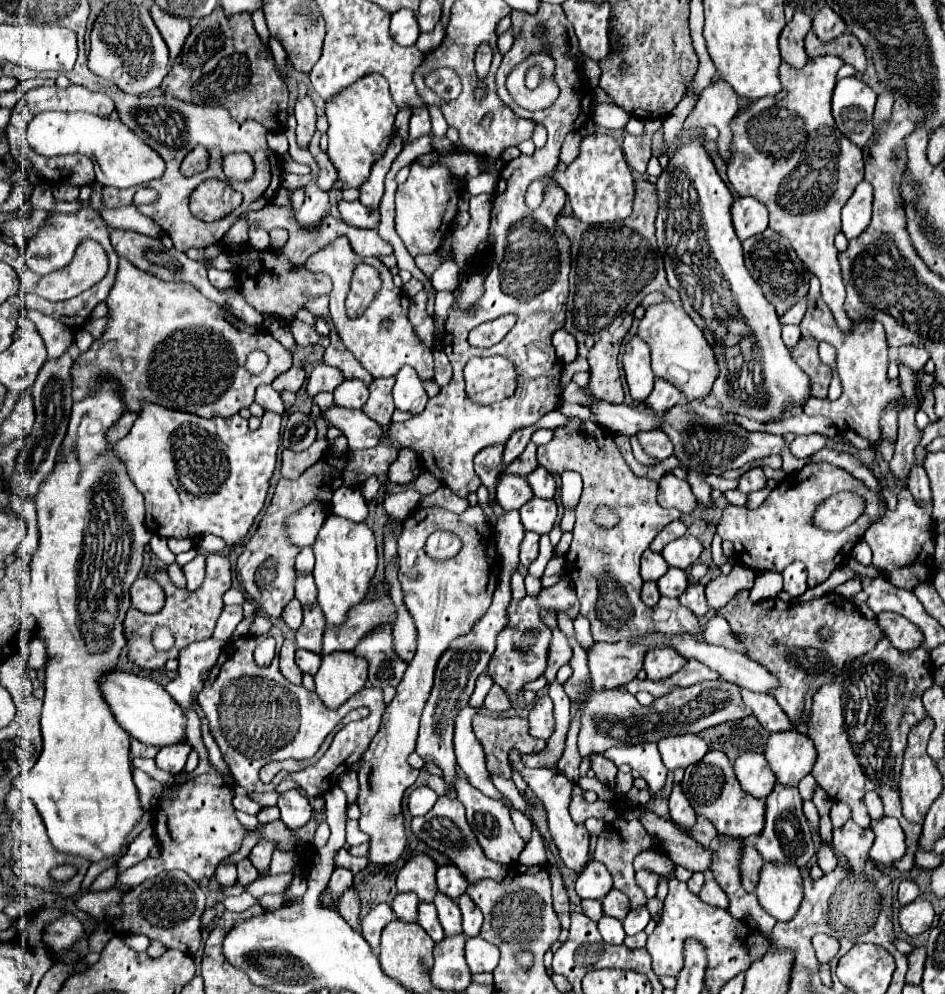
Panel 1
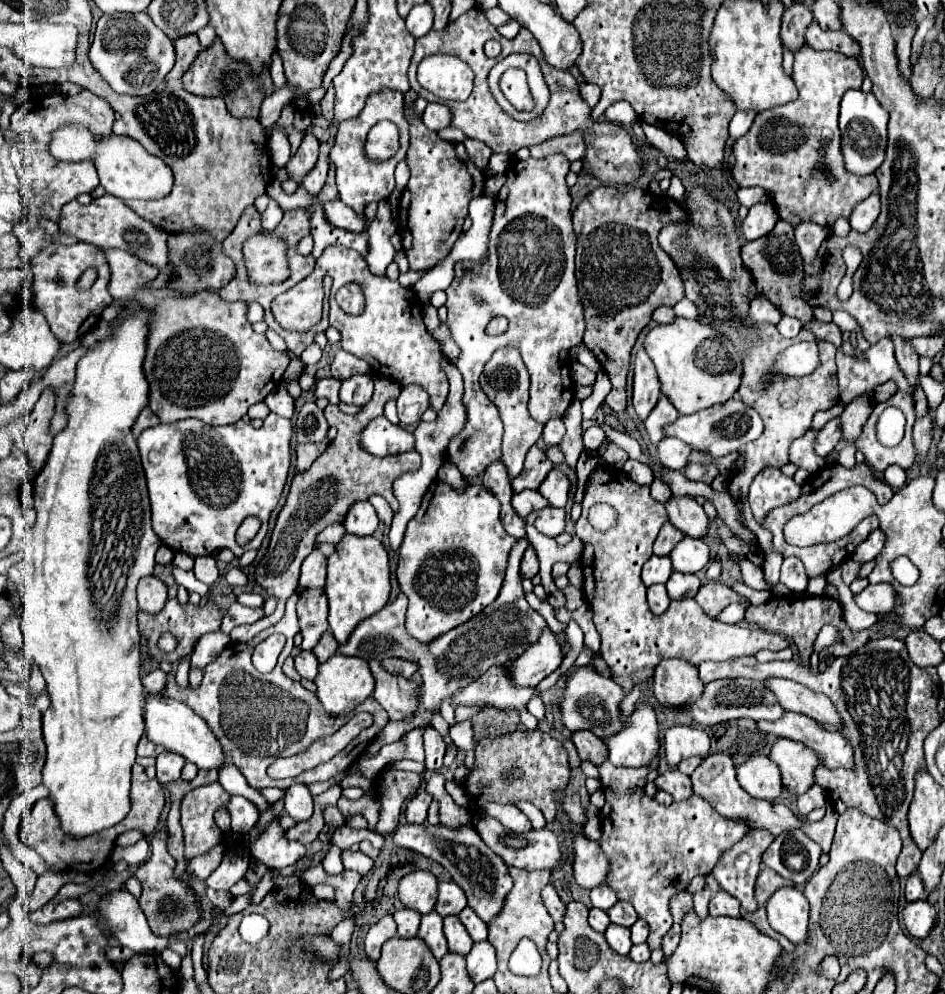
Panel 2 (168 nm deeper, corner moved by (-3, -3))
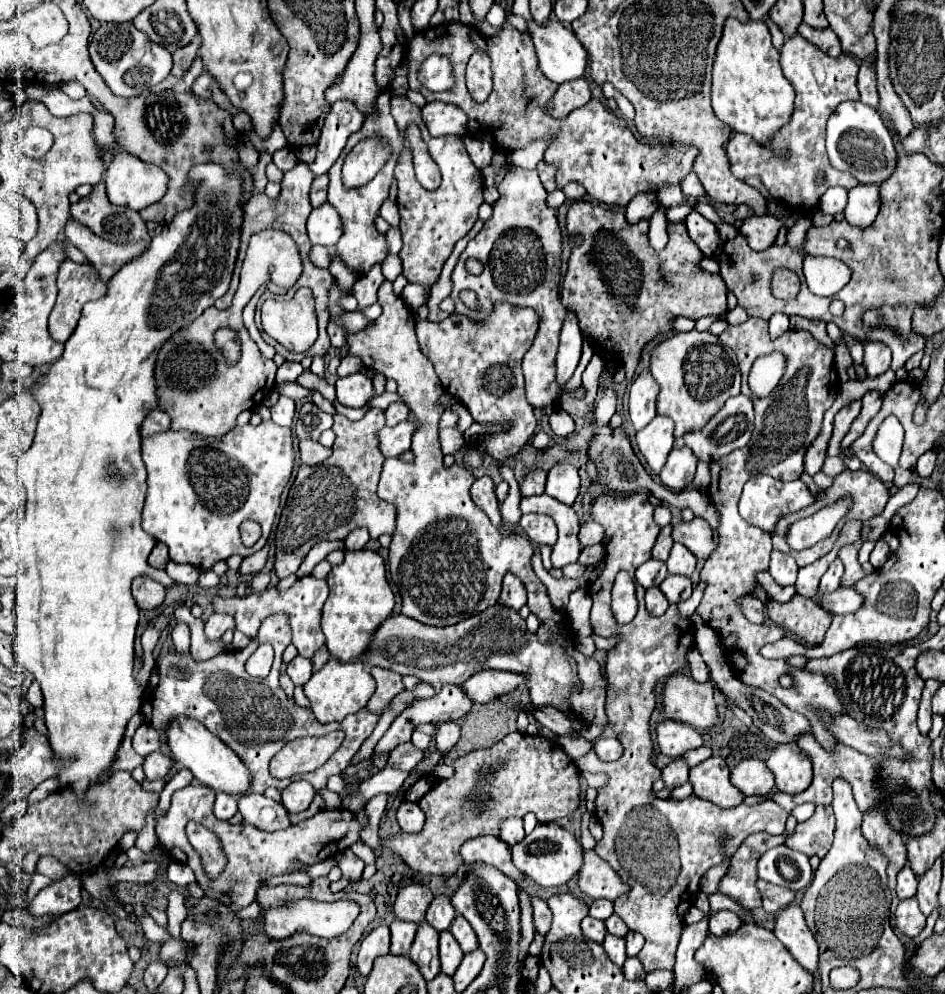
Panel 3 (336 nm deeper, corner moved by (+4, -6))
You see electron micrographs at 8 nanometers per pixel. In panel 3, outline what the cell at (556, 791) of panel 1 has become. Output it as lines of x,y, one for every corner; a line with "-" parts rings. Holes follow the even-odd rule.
584,851
584,865
578,873
578,887
592,899
602,897
610,901
628,891
628,887
620,881
610,863
598,857
594,851

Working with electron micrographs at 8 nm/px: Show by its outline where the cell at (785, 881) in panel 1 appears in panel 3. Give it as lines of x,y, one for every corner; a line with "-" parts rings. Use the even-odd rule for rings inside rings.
788,905
778,913
774,921
774,935
804,969
818,977
818,943
814,941
798,905

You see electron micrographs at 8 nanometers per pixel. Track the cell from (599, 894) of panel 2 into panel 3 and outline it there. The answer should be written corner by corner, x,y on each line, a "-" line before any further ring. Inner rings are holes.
594,899
592,905
590,905
590,915
592,915
594,919
604,921
604,919
608,919
612,913
614,913
612,901
608,901
608,899

